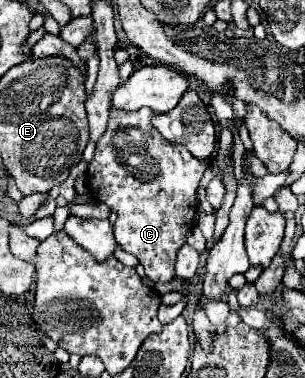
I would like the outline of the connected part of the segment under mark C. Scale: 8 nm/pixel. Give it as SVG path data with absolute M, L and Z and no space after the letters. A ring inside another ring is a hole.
M112 108L108 128L96 144L92 162L88 162L86 178L92 196L118 214L114 224L116 242L140 260L152 282L170 282L176 252L194 226L196 188L206 162L192 158L182 144L164 140L150 124L150 116L150 110L126 112Z

